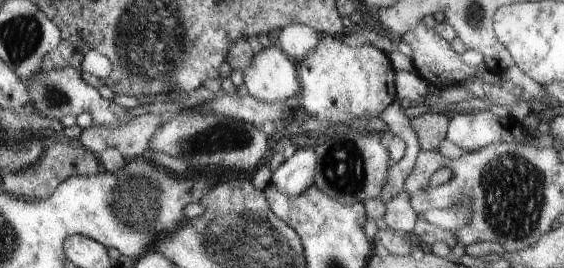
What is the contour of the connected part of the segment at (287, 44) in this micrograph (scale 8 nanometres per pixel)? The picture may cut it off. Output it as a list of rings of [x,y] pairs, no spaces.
[[[286,25],[276,35],[278,49],[294,63],[300,63],[306,59],[314,47],[320,43],[320,33],[316,33],[312,27],[306,25]]]

